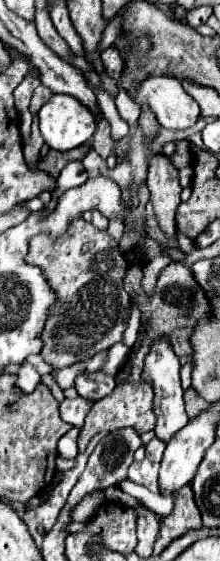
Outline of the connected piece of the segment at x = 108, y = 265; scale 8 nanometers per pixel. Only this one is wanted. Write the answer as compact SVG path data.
M79 218L57 240L45 234L35 236L25 260L43 268L45 278L59 296L43 330L45 346L41 356L47 364L65 368L81 360L87 362L97 352L115 344L117 338L123 338L127 322L119 322L119 318L129 318L131 312L131 300L123 288L127 262L107 232Z

